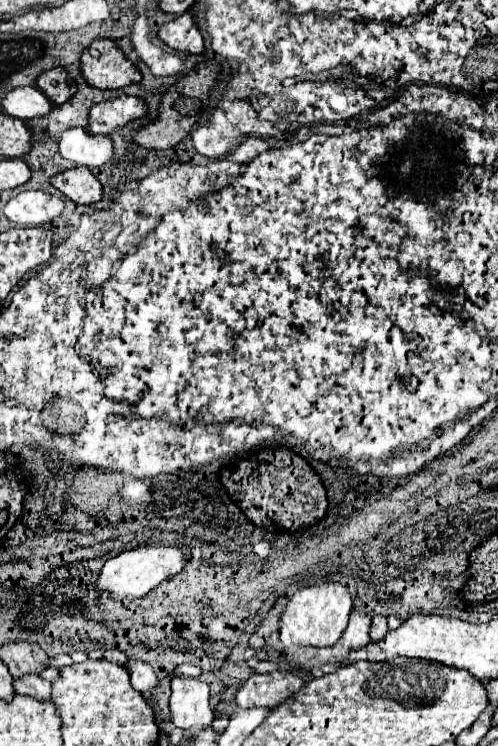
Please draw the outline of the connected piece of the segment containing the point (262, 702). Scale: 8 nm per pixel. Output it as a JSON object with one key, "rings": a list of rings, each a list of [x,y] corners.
{"rings":[[[289,671],[254,673],[236,692],[236,704],[240,708],[274,708],[294,696],[302,688],[302,680]]]}

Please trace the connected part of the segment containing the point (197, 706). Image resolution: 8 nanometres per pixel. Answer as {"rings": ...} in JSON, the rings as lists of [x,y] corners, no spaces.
{"rings":[[[174,676],[170,712],[178,728],[190,728],[196,724],[210,726],[214,712],[208,702],[208,684],[188,676]]]}

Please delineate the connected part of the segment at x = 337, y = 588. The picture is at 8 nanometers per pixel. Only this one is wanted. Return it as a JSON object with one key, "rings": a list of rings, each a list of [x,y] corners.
{"rings":[[[324,582],[300,588],[290,596],[284,614],[280,616],[280,640],[284,646],[312,646],[312,648],[332,646],[342,636],[350,612],[352,598],[348,590],[338,582]]]}

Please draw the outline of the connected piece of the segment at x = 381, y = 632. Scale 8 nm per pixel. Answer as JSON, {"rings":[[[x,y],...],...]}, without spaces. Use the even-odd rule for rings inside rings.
{"rings":[[[374,616],[372,618],[372,628],[370,628],[370,638],[372,640],[382,640],[388,632],[388,624],[384,616]]]}

